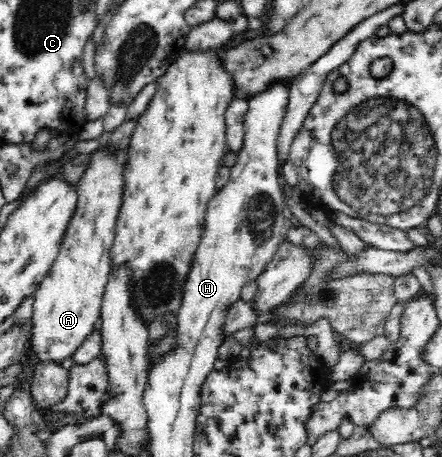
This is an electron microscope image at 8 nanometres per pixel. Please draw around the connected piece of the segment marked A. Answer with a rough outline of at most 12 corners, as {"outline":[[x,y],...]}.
{"outline":[[126,150],[93,153],[33,295],[29,347],[73,357],[101,318]]}

